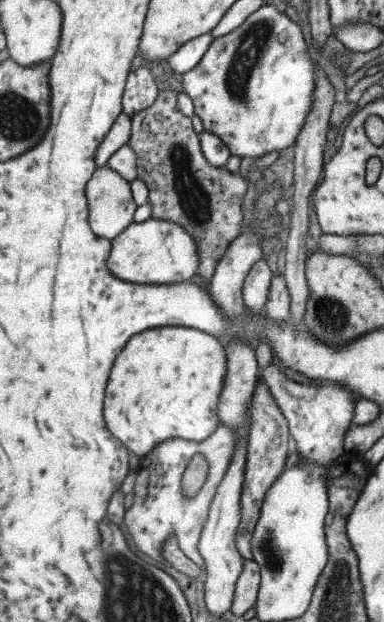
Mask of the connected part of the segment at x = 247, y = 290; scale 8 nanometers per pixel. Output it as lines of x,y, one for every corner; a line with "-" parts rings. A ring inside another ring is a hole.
264,258
253,263
245,275
242,284
242,301
250,315
263,312
264,302
268,296
272,273
268,268
268,262

